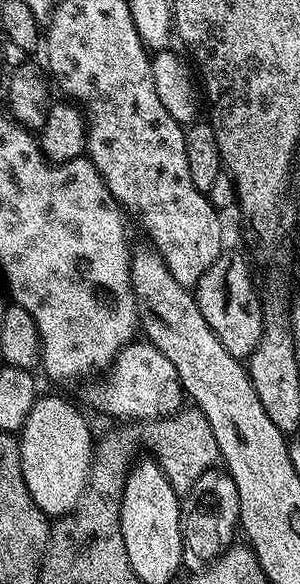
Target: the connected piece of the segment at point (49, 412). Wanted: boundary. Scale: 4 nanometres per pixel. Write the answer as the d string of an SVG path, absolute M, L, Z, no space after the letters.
M55 395L36 398L23 430L18 432L21 473L29 489L29 497L49 517L68 515L74 511L81 493L87 488L91 472L93 439L83 415L71 403Z

